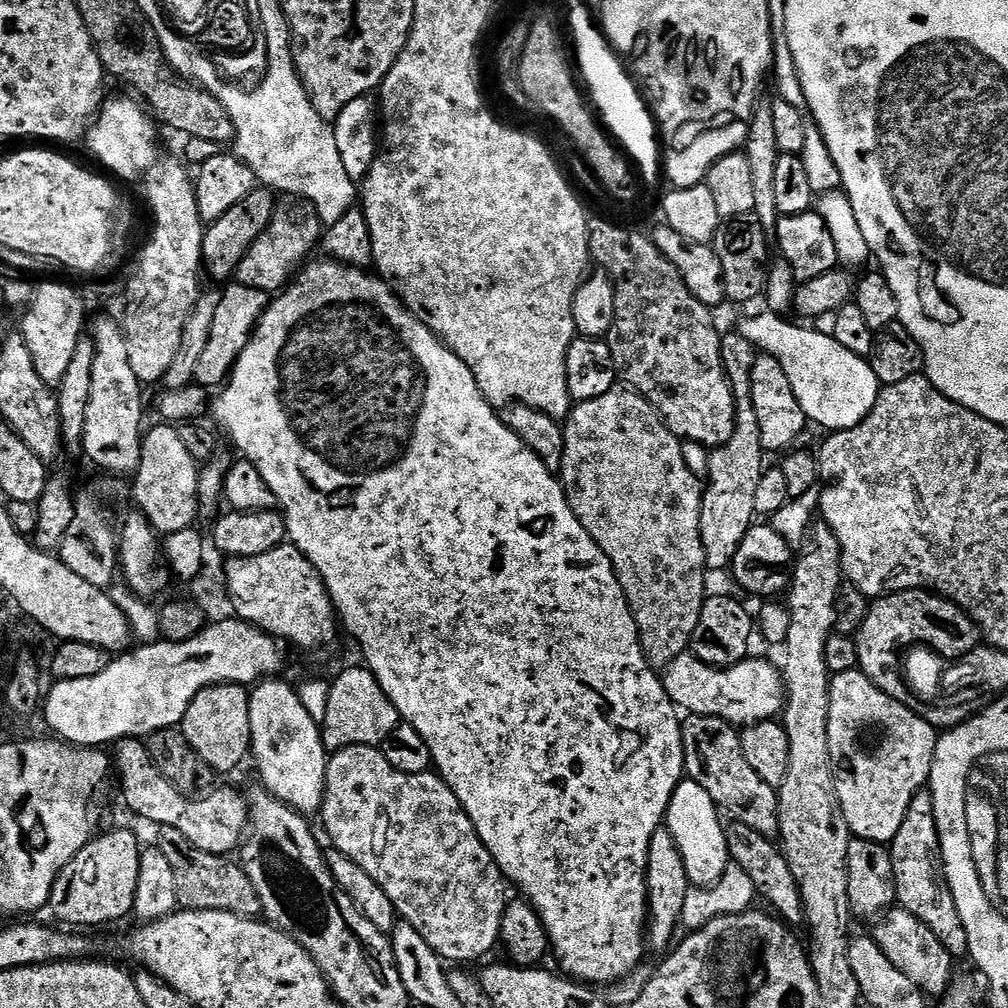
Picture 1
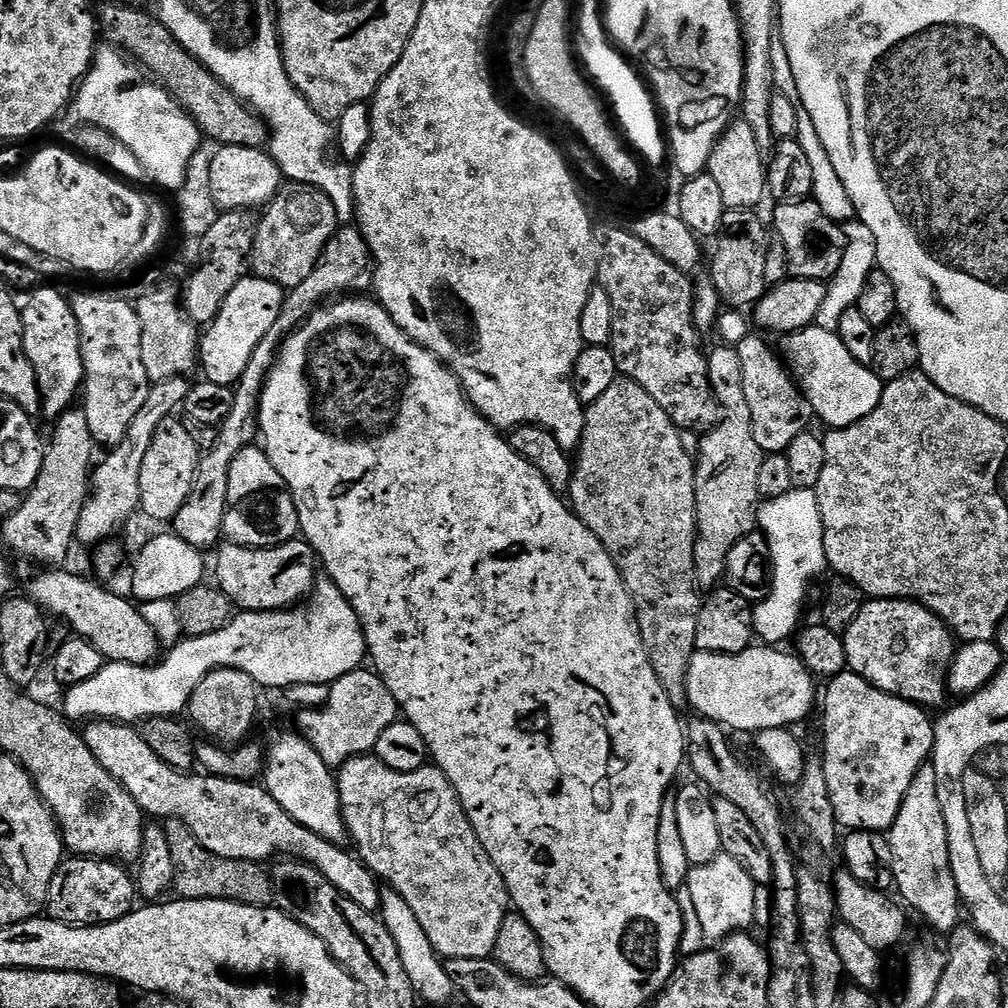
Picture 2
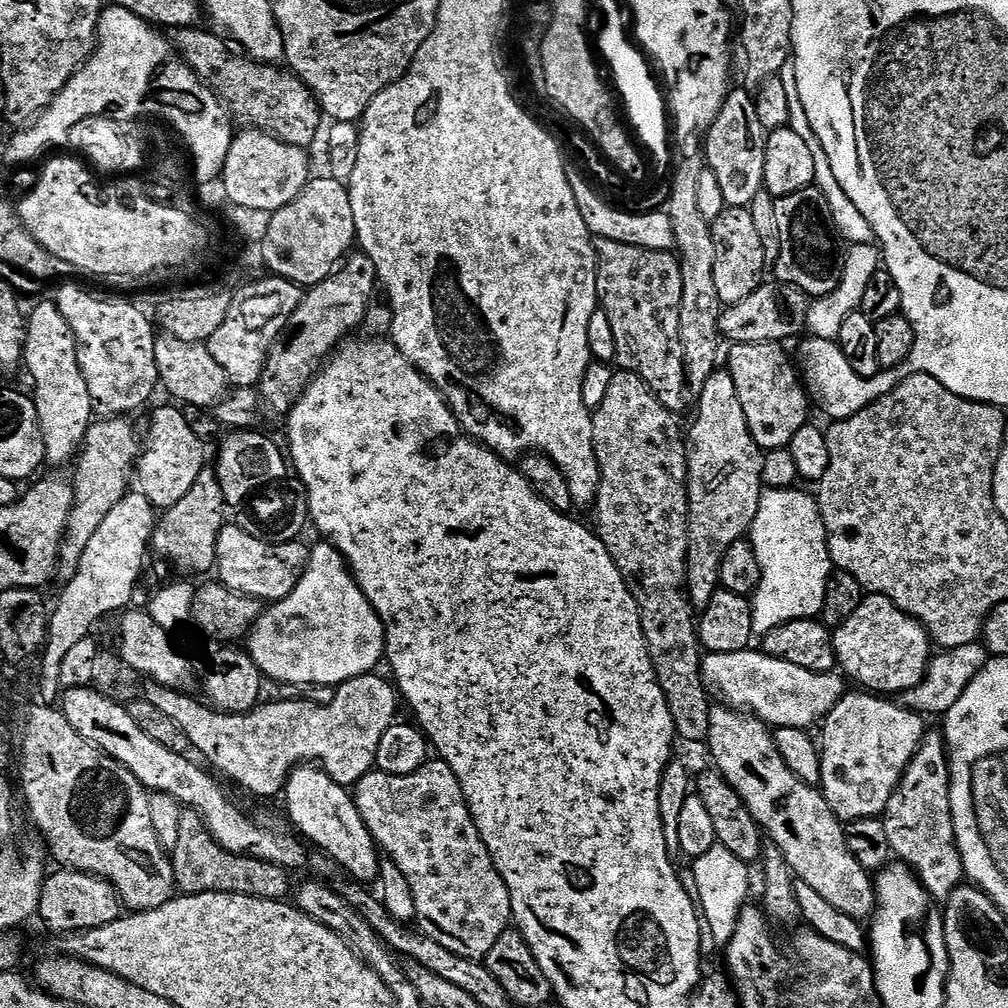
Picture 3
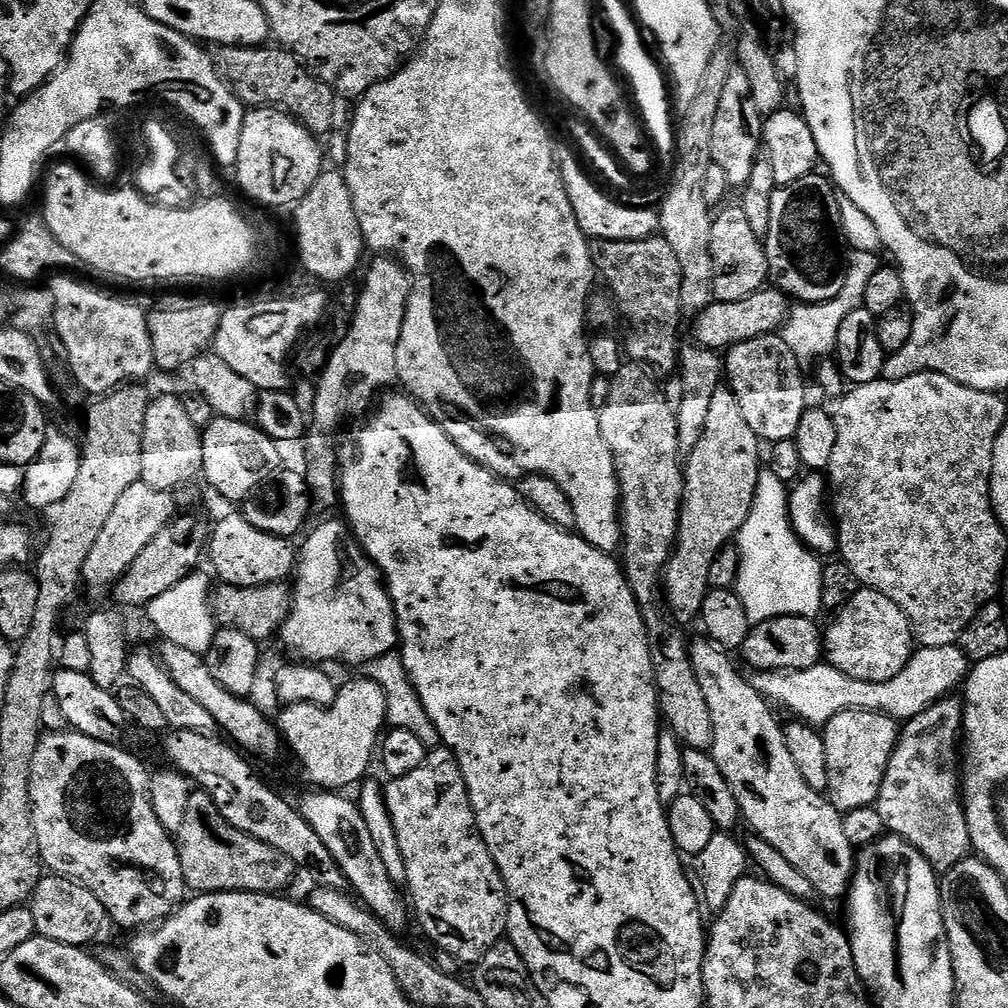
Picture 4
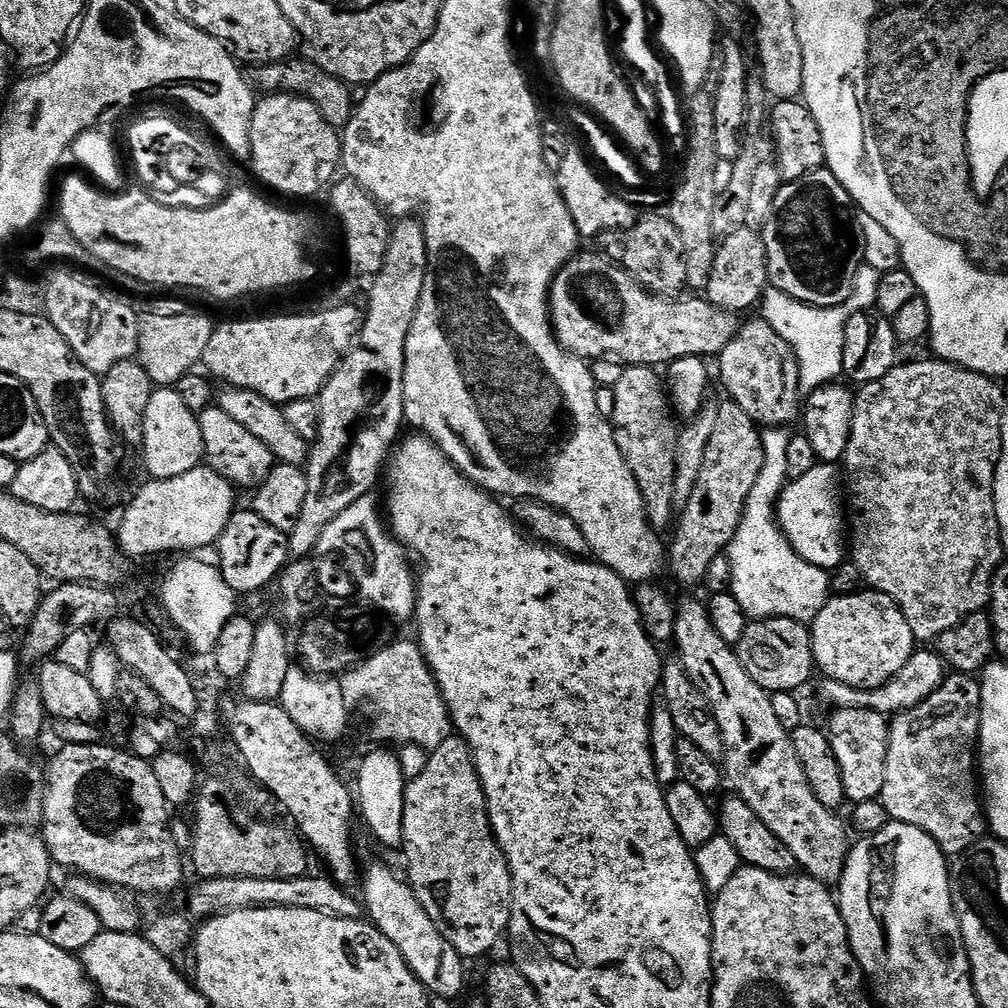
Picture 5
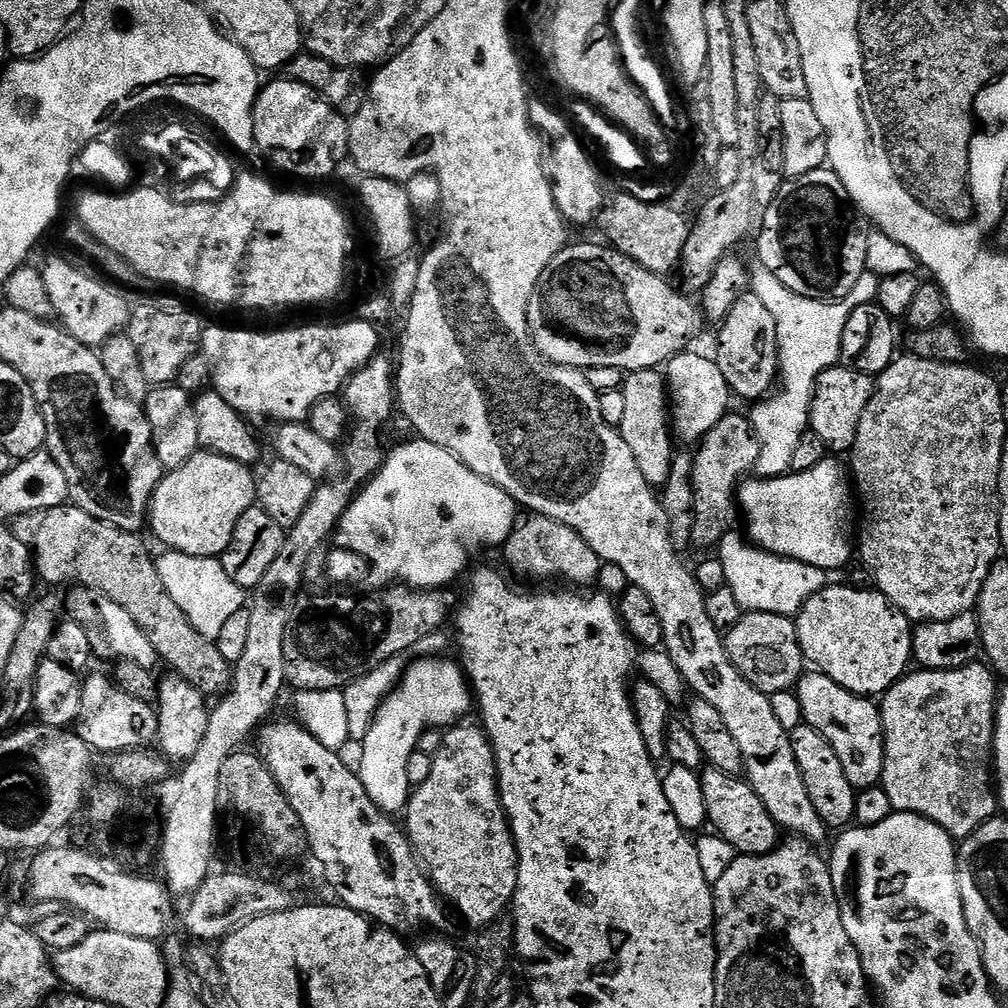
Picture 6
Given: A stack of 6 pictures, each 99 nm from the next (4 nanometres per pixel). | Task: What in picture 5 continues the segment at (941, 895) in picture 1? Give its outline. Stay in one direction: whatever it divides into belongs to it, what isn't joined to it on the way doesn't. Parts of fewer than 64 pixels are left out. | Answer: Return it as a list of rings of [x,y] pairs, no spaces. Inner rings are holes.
[[[952,674],[918,706],[897,712],[888,726],[886,774],[879,794],[889,821],[918,826],[938,842],[945,857],[960,856],[974,842],[985,839],[986,817],[978,787],[978,741],[980,739],[980,682],[968,674]]]

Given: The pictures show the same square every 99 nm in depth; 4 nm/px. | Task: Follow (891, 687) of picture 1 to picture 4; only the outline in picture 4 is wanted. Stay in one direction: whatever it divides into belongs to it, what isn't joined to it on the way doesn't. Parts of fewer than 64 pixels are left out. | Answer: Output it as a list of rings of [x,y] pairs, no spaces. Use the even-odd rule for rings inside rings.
[[[861,587],[850,602],[841,608],[839,612],[831,617],[832,625],[826,628],[824,632],[824,651],[826,653],[827,663],[833,664],[842,674],[850,674],[850,678],[858,678],[866,682],[886,682],[906,666],[906,662],[911,658],[914,651],[914,637],[912,627],[894,602],[886,598],[886,594],[878,594],[873,588]]]

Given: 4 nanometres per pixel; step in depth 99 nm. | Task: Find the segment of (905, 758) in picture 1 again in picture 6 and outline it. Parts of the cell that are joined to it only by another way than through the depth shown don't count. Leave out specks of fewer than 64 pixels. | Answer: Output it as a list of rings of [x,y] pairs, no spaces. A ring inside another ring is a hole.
[[[815,670],[805,671],[794,693],[801,703],[803,723],[818,730],[818,734],[834,746],[834,754],[838,754],[846,778],[850,778],[858,790],[877,787],[884,774],[884,727],[879,707],[869,697],[856,696]]]

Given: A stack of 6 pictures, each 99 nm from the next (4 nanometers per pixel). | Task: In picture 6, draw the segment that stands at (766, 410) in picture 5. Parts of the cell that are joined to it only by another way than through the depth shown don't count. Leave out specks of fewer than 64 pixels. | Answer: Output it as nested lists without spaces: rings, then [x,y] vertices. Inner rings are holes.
[[[752,291],[734,302],[734,310],[719,325],[720,356],[718,363],[722,378],[726,378],[728,391],[733,397],[741,396],[747,402],[759,402],[777,387],[780,374],[780,347],[778,326],[774,326],[774,314],[762,306]]]

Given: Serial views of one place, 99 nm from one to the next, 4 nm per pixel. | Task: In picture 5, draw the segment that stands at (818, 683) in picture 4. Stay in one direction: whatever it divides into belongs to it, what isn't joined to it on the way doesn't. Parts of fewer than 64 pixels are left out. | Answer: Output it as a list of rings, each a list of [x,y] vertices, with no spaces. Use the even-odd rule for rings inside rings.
[[[917,650],[912,653],[910,662],[906,662],[906,666],[902,666],[902,670],[898,670],[898,674],[894,674],[894,678],[890,678],[890,682],[882,682],[882,686],[877,688],[851,688],[842,682],[834,682],[827,678],[821,679],[820,696],[828,704],[833,704],[833,709],[842,708],[865,708],[871,712],[882,714],[886,718],[891,718],[897,712],[905,712],[914,706],[918,706],[926,698],[930,698],[930,694],[934,694],[934,690],[938,690],[938,686],[942,686],[942,682],[946,678],[946,665],[944,659],[941,658],[934,650]]]

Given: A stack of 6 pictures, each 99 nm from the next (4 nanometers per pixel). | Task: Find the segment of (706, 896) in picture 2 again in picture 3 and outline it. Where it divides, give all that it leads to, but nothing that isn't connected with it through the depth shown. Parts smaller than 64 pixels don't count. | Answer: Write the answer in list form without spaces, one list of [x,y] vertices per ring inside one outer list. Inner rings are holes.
[[[717,843],[706,854],[695,857],[693,864],[694,894],[707,931],[709,928],[716,943],[726,946],[732,940],[737,919],[748,902],[746,898],[750,888],[751,869],[730,850]]]

